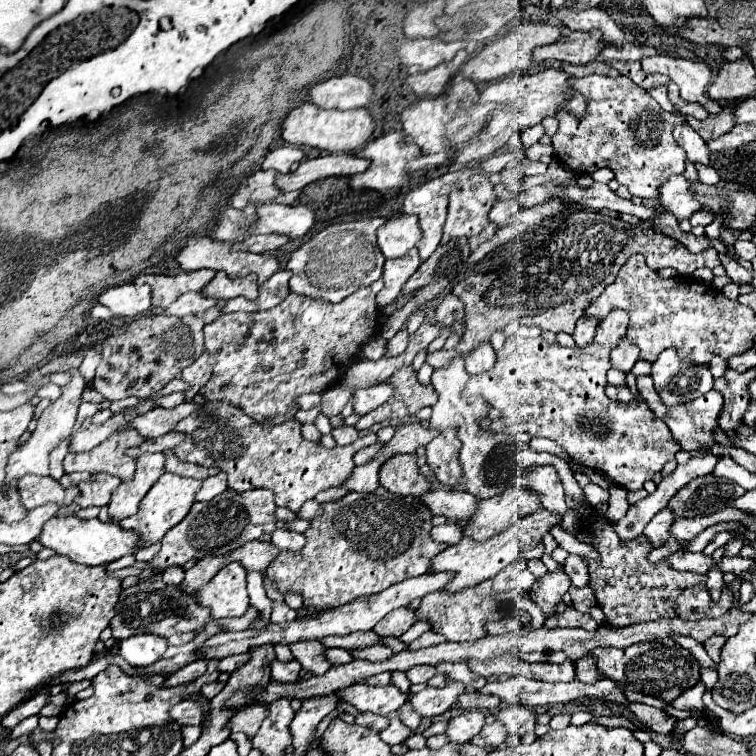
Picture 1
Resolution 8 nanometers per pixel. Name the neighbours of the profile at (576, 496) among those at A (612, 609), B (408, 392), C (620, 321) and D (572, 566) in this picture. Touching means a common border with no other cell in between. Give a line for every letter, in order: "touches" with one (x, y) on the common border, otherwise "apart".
A: touches (588, 515)
B: touches (436, 392)
C: touches (474, 395)
D: apart

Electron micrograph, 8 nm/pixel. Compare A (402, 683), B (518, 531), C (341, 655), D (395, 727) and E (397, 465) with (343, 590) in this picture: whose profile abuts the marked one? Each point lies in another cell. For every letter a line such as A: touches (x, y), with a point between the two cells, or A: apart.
A: apart
B: touches (435, 557)
C: apart
D: apart
E: touches (398, 494)

